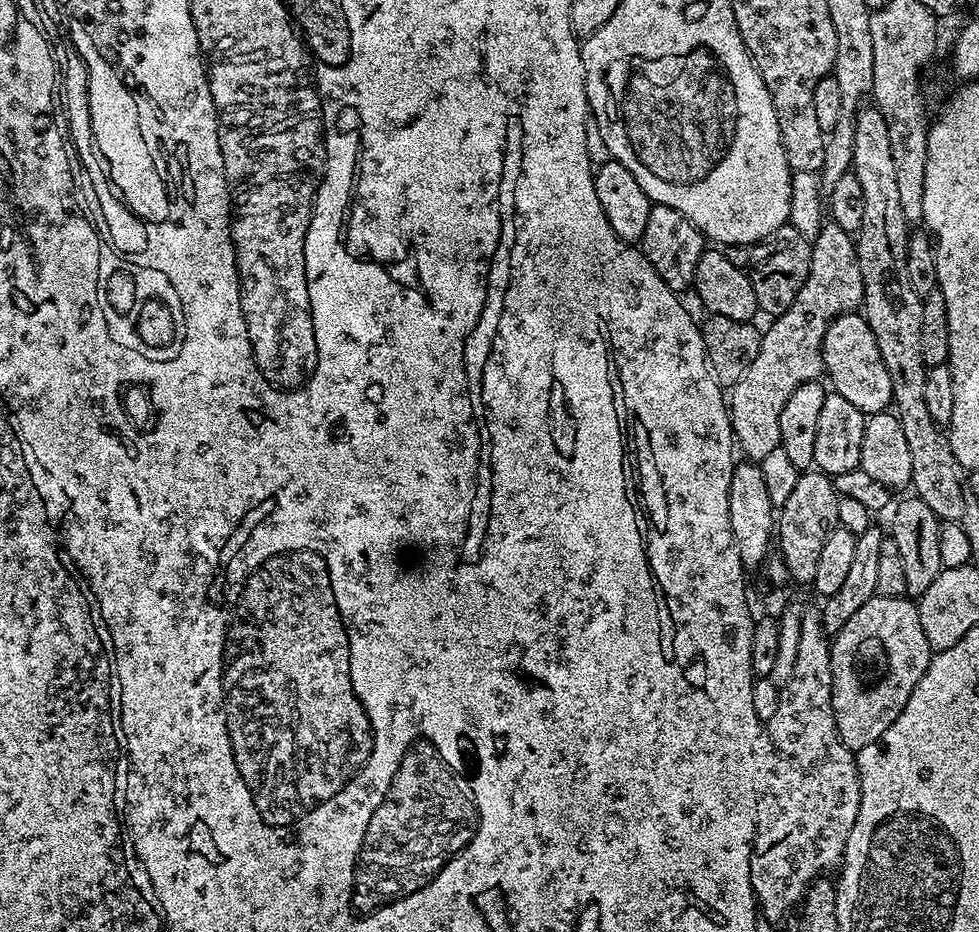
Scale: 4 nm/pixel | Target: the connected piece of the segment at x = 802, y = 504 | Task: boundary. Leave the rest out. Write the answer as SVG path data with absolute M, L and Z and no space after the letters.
M804 470L801 471L790 498L786 498L786 502L778 510L778 556L784 561L788 579L793 585L811 585L822 546L839 525L840 498L836 487L832 485L832 477L819 470Z

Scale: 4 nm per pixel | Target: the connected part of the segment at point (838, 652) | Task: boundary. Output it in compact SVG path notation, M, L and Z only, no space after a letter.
M873 596L840 632L835 633L831 646L832 705L838 734L844 745L858 753L890 730L890 722L902 714L902 706L906 706L914 686L918 686L926 674L934 653L926 642L926 630L922 630L919 607L904 596Z

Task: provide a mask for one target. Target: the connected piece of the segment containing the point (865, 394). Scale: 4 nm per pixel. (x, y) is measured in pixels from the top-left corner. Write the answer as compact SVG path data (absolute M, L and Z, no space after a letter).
M848 313L829 321L823 340L823 360L831 389L857 406L864 415L885 411L892 404L893 387L890 386L889 371L882 362L873 331L861 313Z

